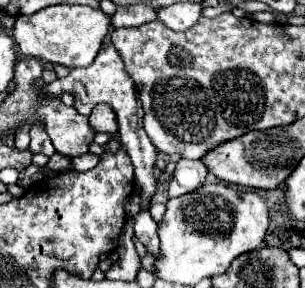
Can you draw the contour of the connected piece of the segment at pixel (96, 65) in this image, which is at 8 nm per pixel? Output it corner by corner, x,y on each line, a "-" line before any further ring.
104,44
96,56
96,60
86,66
86,68
74,68
70,70
70,74
62,80
54,80
50,84
44,84
44,96
46,98
58,98
60,94
64,92
70,92
74,96
74,108
82,114
82,116
90,116
90,110
100,104
100,102
106,102
114,108
114,112
118,114
118,126
120,126
120,132
118,132
118,138
120,138
120,144
122,148
126,150
126,154
130,156
132,160
132,166
134,166
134,180
136,184
140,186
140,210
148,208
150,206
150,200
158,188
156,184
156,178
154,178
154,162
156,162
156,148
152,146
148,134
144,132
144,126
142,126
142,106
140,106
140,100
136,96
136,88
134,88
134,82
132,78
124,72
124,62
122,58
118,56
116,48
112,44

